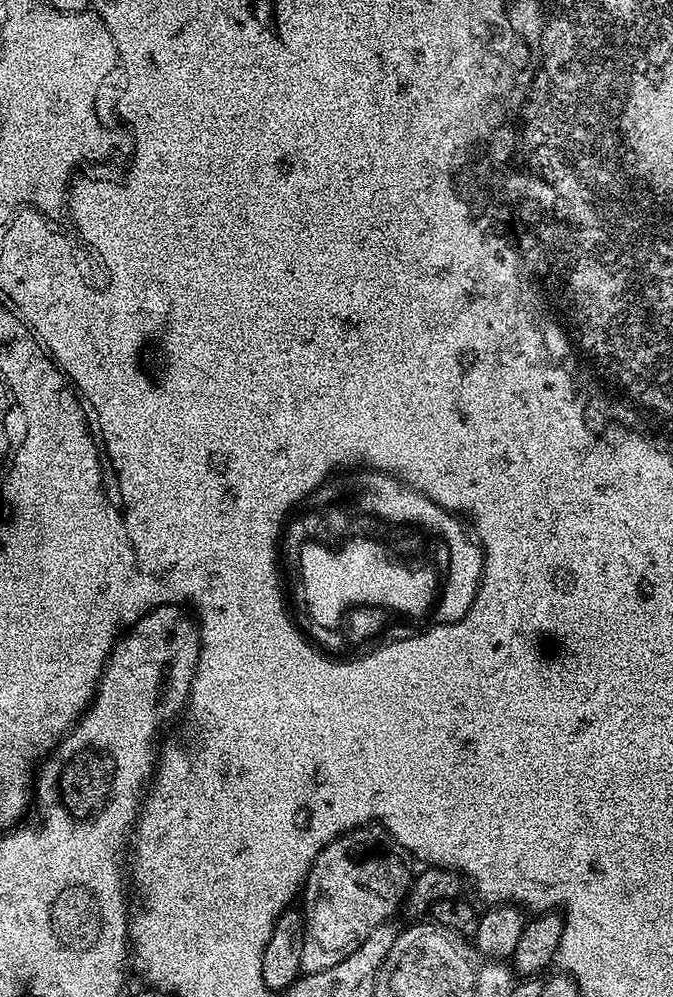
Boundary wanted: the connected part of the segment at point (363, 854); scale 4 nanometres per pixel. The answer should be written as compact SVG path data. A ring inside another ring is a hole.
M375 822L365 824L352 832L337 836L320 851L318 858L312 863L308 878L302 889L302 915L304 918L304 941L302 942L302 969L305 973L326 970L330 966L338 966L344 958L354 954L366 938L378 925L391 921L396 907L401 907L412 887L414 871L410 865L410 857L406 849L392 835Z

